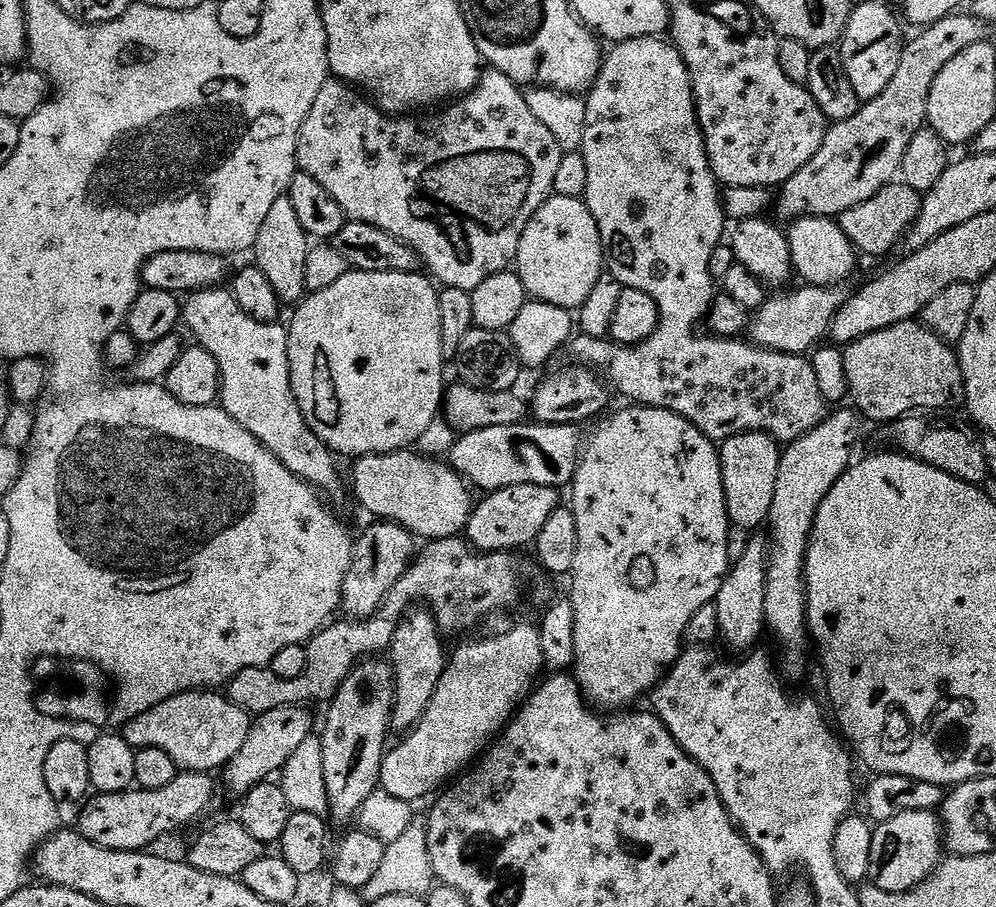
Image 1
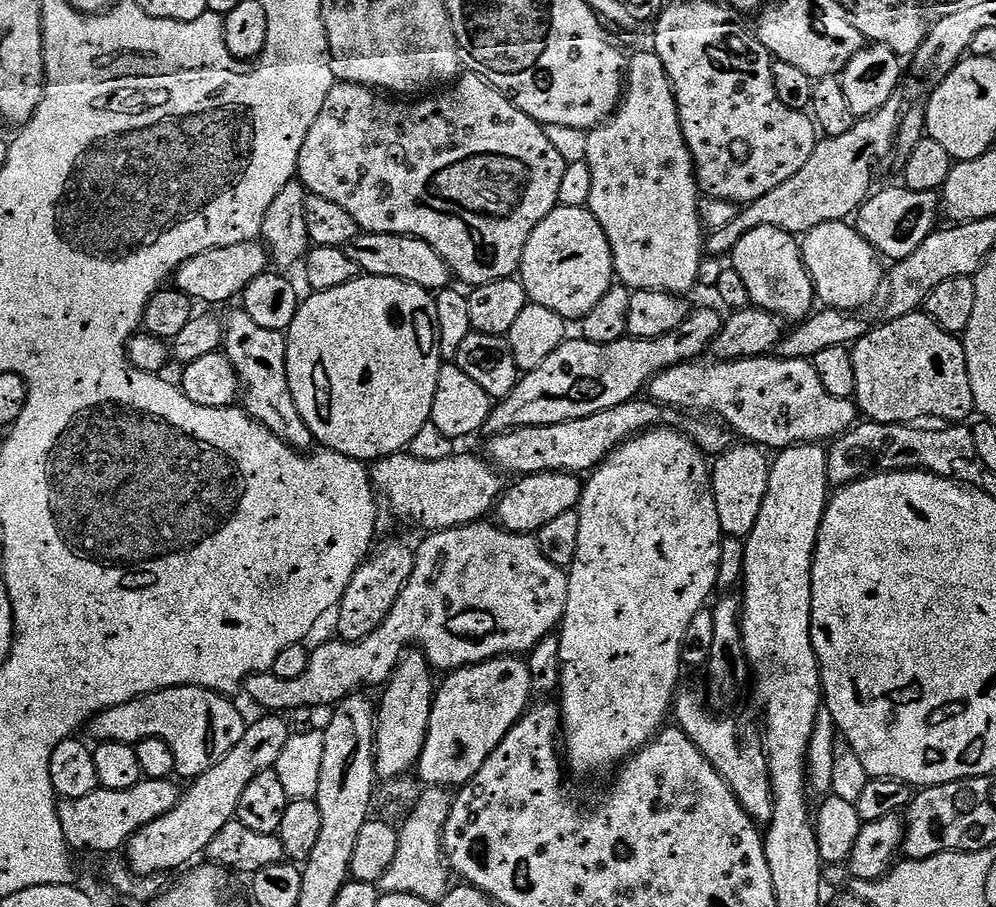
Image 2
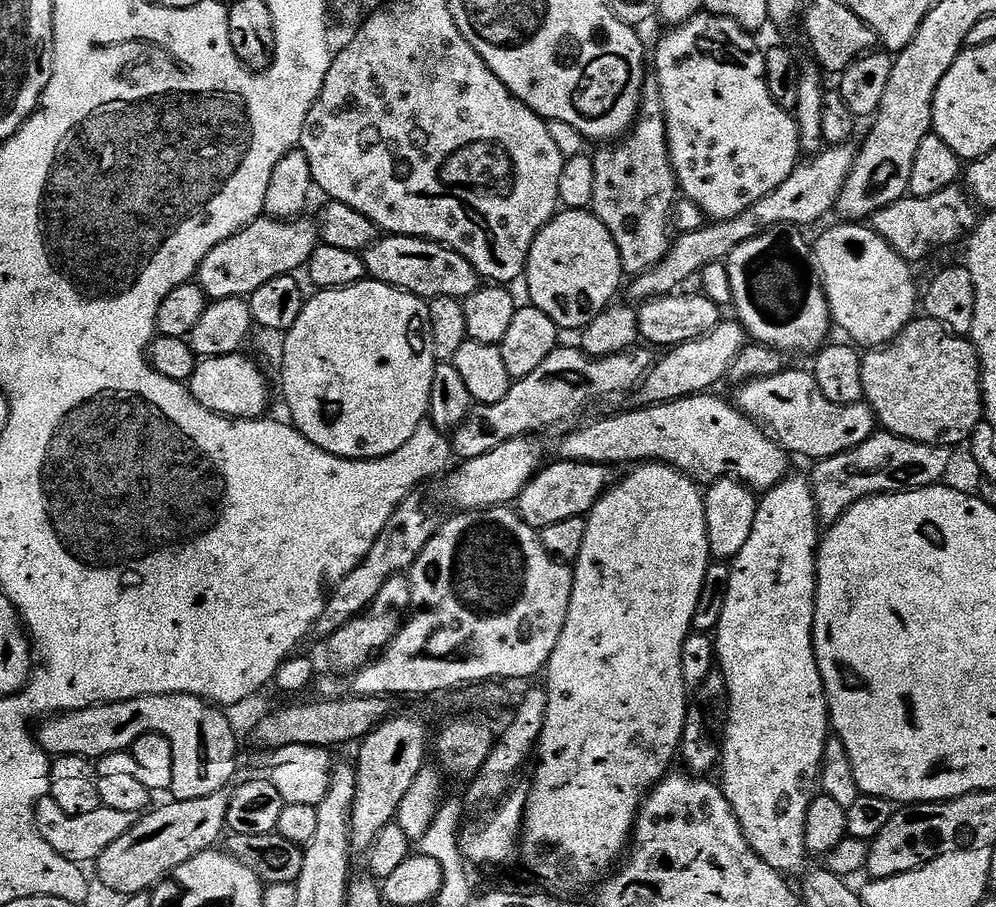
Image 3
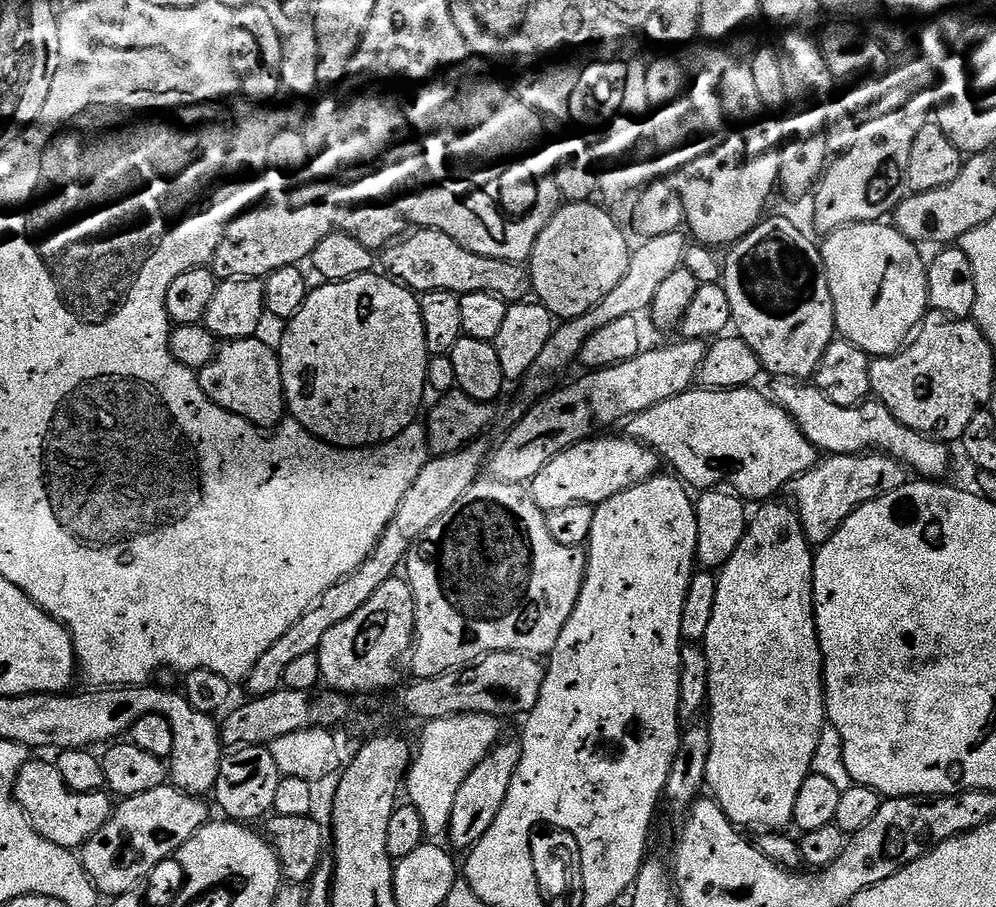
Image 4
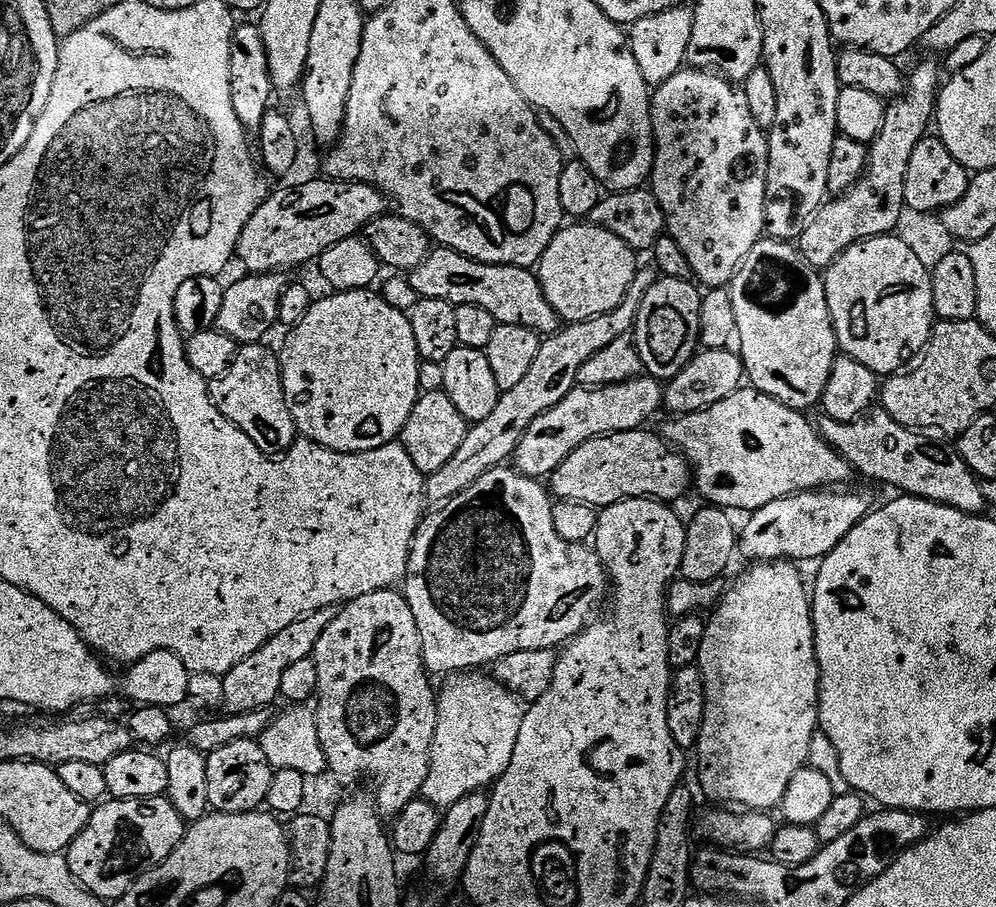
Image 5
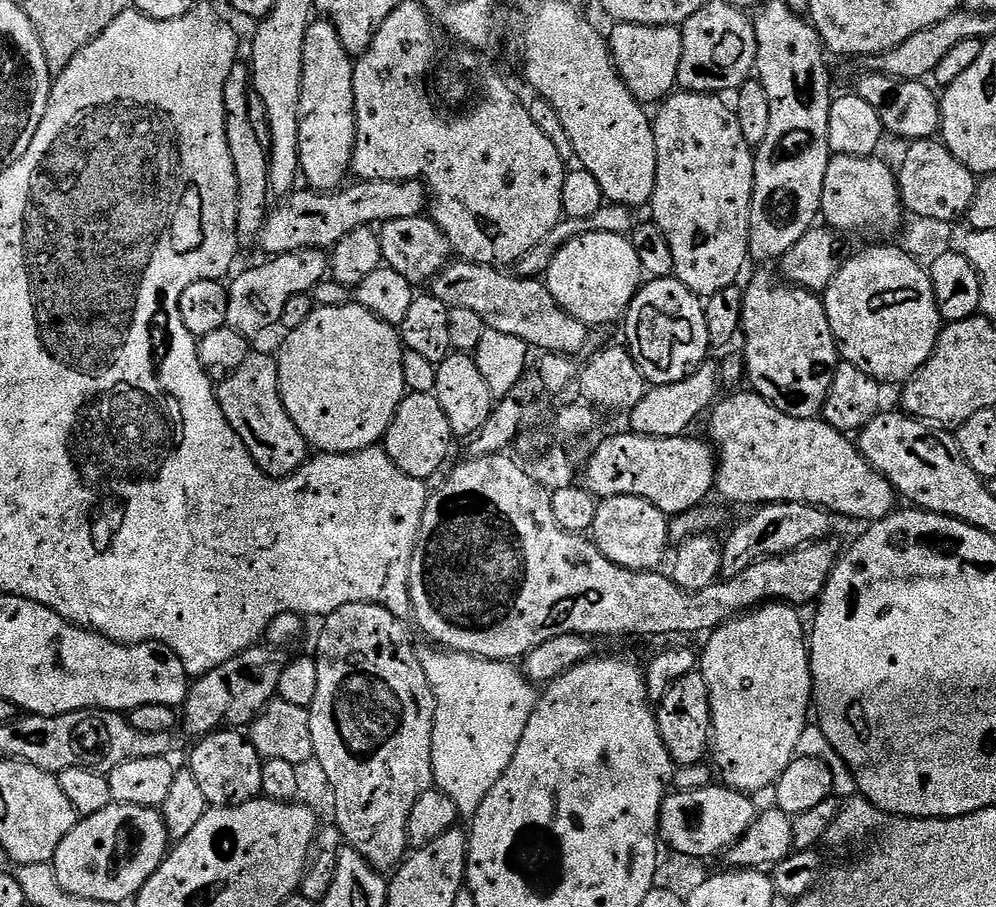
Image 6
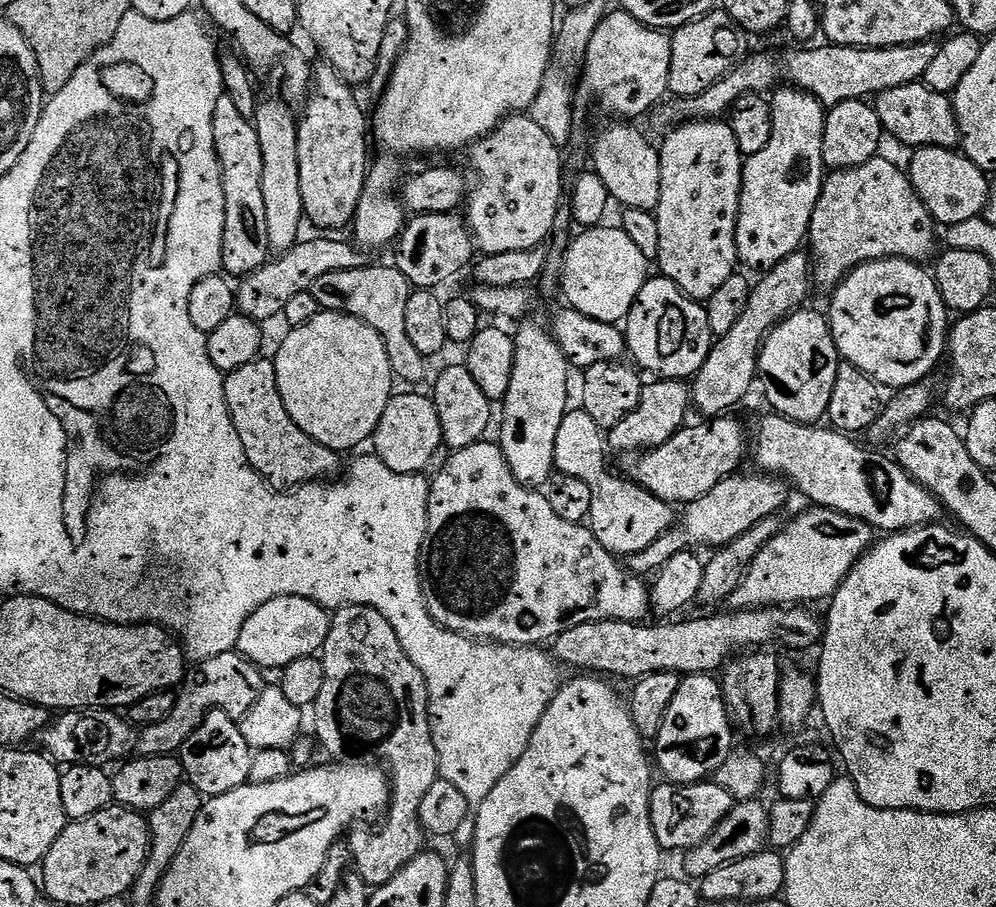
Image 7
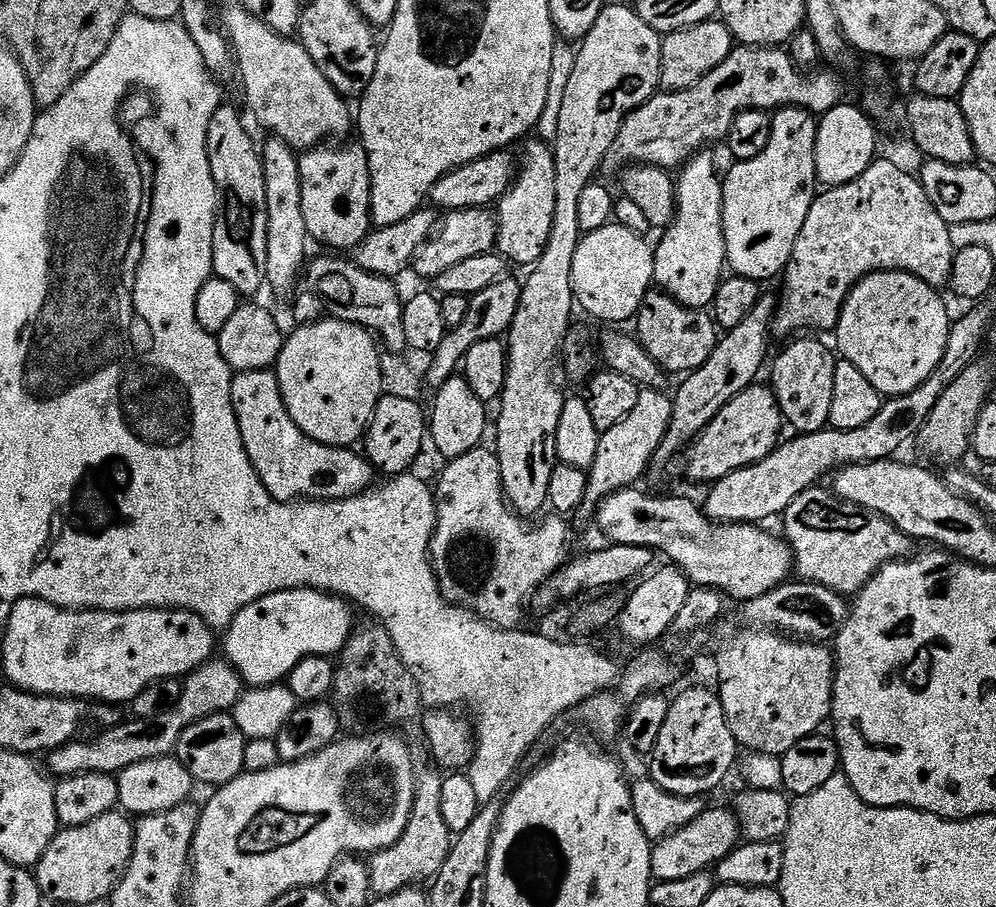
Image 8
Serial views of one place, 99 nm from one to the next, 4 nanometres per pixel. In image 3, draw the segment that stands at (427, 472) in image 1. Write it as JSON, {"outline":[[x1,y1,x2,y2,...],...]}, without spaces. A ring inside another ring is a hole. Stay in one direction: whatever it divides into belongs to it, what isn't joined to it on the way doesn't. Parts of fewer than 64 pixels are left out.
{"outline":[[527,435,518,436,478,458,463,461,457,472,449,471,442,480,444,496,456,510,508,506,519,501,520,491,532,481,541,464,539,446]]}

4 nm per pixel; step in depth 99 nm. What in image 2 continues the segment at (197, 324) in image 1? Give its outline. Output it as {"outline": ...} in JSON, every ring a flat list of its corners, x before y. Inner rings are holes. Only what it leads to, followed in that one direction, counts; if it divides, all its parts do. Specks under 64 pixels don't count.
{"outline":[[236,310,236,313,226,320,222,348,240,379,244,411,291,448,311,449,314,444,312,431,308,429,306,422,302,422,302,414,298,414,298,406,294,406,294,398,290,394,286,370,288,341,285,333,262,330,262,326,258,326,258,322,250,318,250,314]]}

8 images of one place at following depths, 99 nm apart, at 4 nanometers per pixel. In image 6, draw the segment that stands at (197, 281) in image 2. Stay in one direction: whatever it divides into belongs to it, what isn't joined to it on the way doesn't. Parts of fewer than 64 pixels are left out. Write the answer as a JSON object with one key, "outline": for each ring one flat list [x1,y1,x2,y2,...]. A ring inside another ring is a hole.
{"outline":[[360,180,355,183,330,192,293,191,279,201,281,204,277,208,275,205,269,211,258,241,259,247,264,247,269,257,303,248,331,250,343,236,354,230,379,226,398,218,423,216,430,204,430,193,419,180]]}

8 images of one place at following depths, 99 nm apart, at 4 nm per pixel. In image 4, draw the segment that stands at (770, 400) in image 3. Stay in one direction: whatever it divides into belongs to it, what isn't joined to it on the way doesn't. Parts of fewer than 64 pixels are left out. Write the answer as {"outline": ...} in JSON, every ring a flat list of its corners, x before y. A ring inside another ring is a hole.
{"outline":[[796,382,777,384,780,385,776,388,776,396,774,395,775,403,791,416,805,438,821,453,855,456,875,450,877,453,893,456,917,477,933,482,947,477,944,475,952,464,952,456,948,453,949,445,902,426,894,418,894,414,890,414,888,407,879,400,869,398,853,408,834,406,834,402,830,402,826,394,819,392,815,386,801,386]]}

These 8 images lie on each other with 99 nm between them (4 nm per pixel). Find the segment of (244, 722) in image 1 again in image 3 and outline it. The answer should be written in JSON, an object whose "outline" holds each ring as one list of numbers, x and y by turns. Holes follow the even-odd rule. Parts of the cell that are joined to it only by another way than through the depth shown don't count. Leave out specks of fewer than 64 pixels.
{"outline":[[184,692,143,696,49,716,39,725,38,739,49,757,85,756,95,762,111,752,131,749,133,742,142,738,142,734,157,732,170,738,170,746,176,755,174,776,184,784,196,784,230,767,236,756,236,732,224,712,227,711]]}

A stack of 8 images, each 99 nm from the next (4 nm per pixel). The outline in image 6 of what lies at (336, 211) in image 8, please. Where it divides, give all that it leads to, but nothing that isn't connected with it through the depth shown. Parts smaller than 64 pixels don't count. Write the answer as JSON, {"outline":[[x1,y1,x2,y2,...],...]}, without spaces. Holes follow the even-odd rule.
{"outline":[[328,18,313,19,305,34,298,142,300,143,300,171,303,179,308,179,312,183,309,185,321,192,330,192,341,187,352,172,352,159,356,150,355,69,353,53,346,50,344,40,340,37,340,29,335,23]]}

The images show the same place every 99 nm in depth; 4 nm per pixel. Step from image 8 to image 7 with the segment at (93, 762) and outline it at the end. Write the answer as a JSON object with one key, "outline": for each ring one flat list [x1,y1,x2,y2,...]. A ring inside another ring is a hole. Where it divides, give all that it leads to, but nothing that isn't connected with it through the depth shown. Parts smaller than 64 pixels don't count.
{"outline":[[236,650,199,661,185,671,182,687,176,692,174,710,170,710,170,718,162,718,162,722,143,729,134,745,135,751,142,756,170,756,179,753,186,738,190,738,190,734,202,726,202,722,215,708,223,708,224,713,233,718,246,715,250,706,254,706,254,702,258,702,264,692,264,676,265,673,257,664]]}

